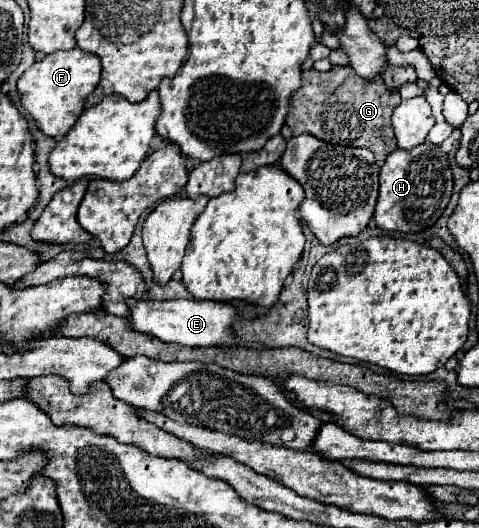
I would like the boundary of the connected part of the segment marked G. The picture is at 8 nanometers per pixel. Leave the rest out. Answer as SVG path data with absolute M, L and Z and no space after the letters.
M334 67L328 73L310 69L308 73L302 73L302 89L298 89L292 97L286 125L294 135L308 133L344 147L366 147L376 155L376 161L382 163L398 149L390 117L400 101L400 95L390 93L382 79L370 83L358 77L350 67Z

